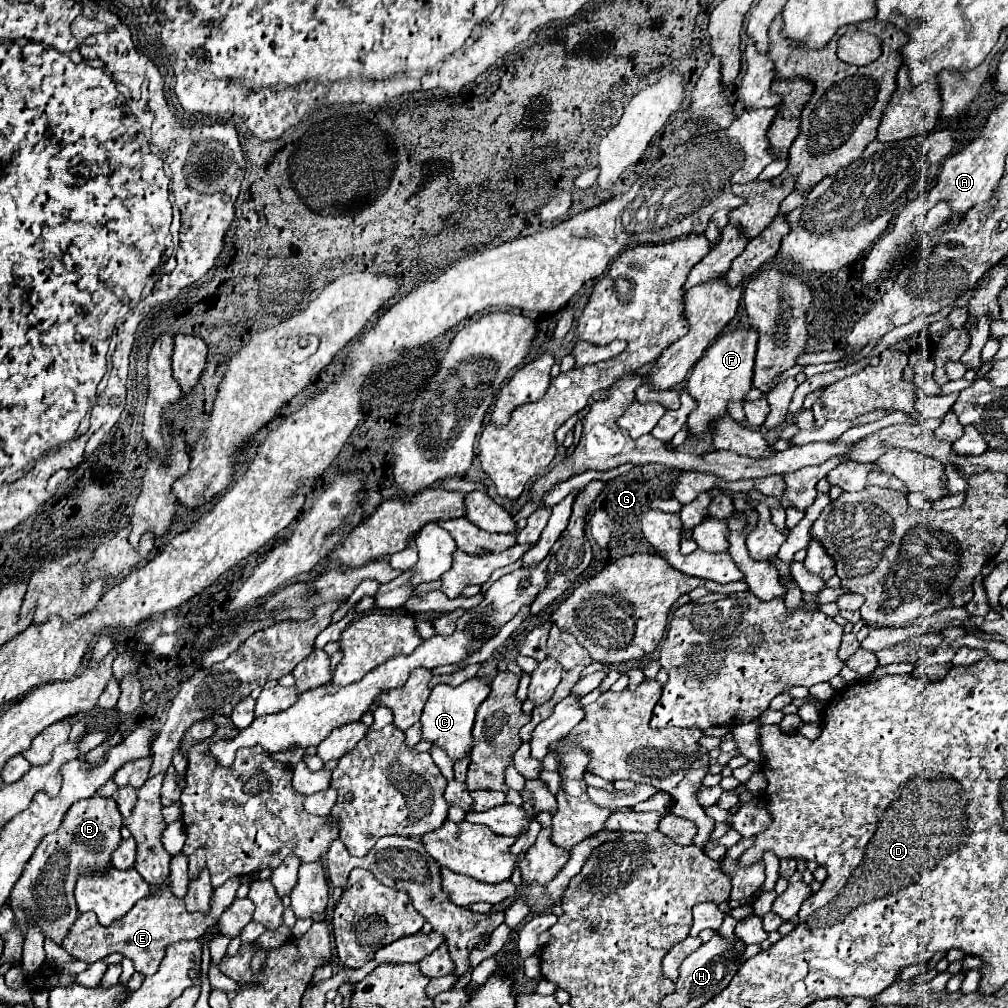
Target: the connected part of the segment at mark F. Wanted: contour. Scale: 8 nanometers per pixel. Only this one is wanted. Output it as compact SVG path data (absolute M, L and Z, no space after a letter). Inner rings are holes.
M739 328L715 338L715 342L705 350L701 360L693 366L687 380L687 392L697 400L697 408L689 414L687 426L691 434L701 434L711 428L711 422L727 414L727 404L731 400L743 400L753 388L753 364L757 348L755 328Z

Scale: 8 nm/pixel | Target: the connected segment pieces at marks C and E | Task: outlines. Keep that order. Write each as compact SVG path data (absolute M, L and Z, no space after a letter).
M471 678L463 684L459 684L457 688L451 688L449 684L437 684L437 688L433 688L433 692L425 704L425 710L421 714L423 740L431 740L435 746L445 748L453 760L465 756L471 750L471 742L473 742L471 730L473 730L473 722L475 722L475 712L477 712L479 704L489 696L489 692L491 692L491 688L483 678Z
M231 878L223 886L215 888L213 896L211 896L213 904L211 904L211 910L207 916L201 912L188 912L183 900L173 894L169 884L163 886L163 890L157 896L139 900L121 920L115 920L111 926L101 926L93 912L79 914L75 924L69 928L65 940L61 942L61 948L67 950L75 960L81 960L85 964L93 964L113 952L119 952L133 962L133 966L139 974L151 976L157 972L157 968L165 956L165 948L169 944L175 944L177 940L201 938L205 934L205 928L209 928L209 924L215 924L221 918L223 910L227 906L231 906L231 902L235 900L237 888L239 888L239 878Z

